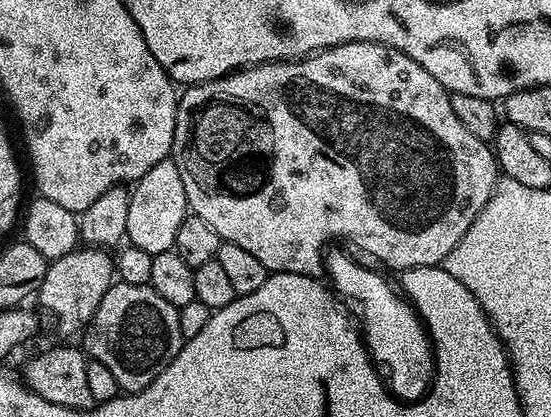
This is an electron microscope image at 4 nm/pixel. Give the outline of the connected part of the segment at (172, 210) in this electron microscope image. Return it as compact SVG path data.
M167 158L152 166L152 169L135 181L130 193L125 235L129 243L140 246L150 255L171 251L176 232L189 213L187 195L184 194L184 182L177 161Z

